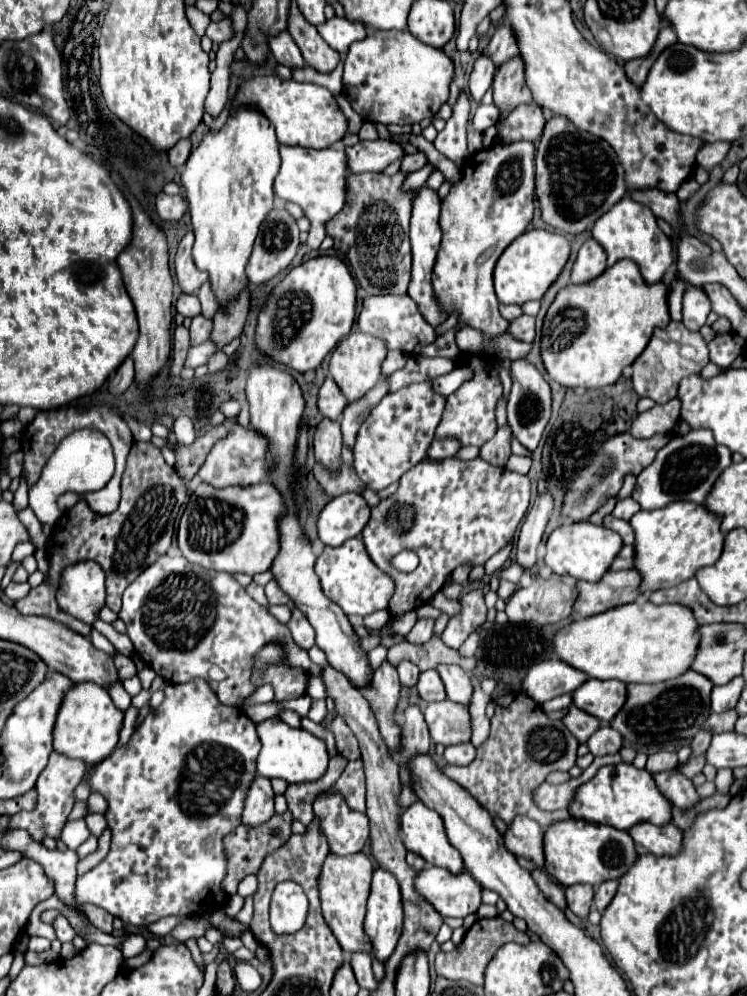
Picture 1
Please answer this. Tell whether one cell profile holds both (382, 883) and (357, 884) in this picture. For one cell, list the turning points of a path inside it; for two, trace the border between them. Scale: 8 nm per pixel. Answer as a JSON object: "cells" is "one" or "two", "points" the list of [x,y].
{"cells":"two","points":[[371,953],[372,946],[370,946],[370,939],[365,933],[363,923],[366,917],[366,906],[371,892],[374,869]]}

